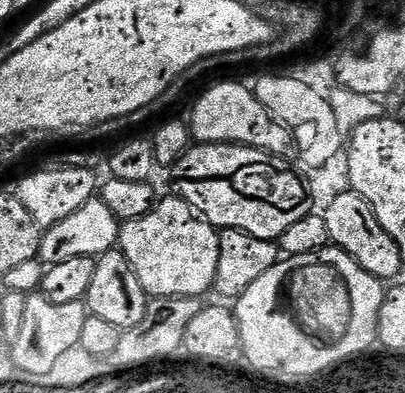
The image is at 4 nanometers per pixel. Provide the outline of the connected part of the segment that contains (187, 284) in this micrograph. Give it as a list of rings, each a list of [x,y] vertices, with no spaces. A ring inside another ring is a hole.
[[[177,196],[157,201],[142,218],[121,223],[118,246],[132,264],[140,284],[151,299],[156,298],[202,298],[211,293],[218,275],[220,256],[219,231],[205,218],[199,216],[188,203]]]

